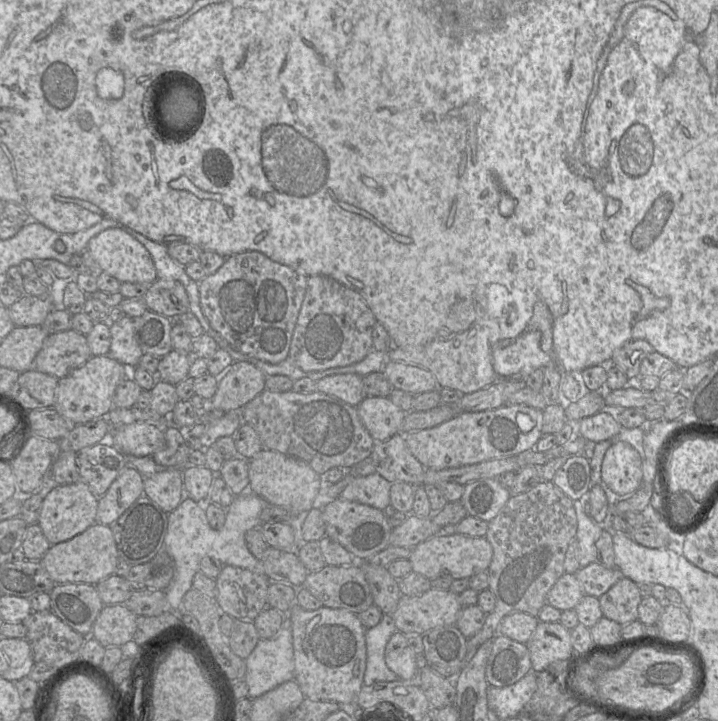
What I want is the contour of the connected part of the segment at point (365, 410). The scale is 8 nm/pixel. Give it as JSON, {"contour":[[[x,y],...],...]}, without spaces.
{"contour":[[[365,397],[356,408],[361,422],[376,442],[398,433],[407,414],[389,397]]]}

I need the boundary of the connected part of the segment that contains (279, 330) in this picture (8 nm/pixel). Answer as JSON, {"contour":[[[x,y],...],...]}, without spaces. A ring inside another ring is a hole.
{"contour":[[[258,251],[233,254],[218,270],[198,282],[201,309],[211,327],[232,348],[278,364],[288,358],[308,277]]]}

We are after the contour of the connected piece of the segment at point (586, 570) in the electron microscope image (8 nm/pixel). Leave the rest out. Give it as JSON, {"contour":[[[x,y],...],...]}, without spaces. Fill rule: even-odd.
{"contour":[[[599,561],[580,568],[577,577],[585,595],[600,598],[622,577],[618,568],[606,568]]]}

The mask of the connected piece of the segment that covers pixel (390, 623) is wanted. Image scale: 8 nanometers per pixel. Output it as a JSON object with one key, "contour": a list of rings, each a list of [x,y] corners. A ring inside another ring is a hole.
{"contour":[[[384,613],[376,626],[365,630],[366,669],[363,678],[364,685],[371,685],[375,682],[392,682],[399,679],[385,662],[386,645],[396,631],[392,615]]]}

